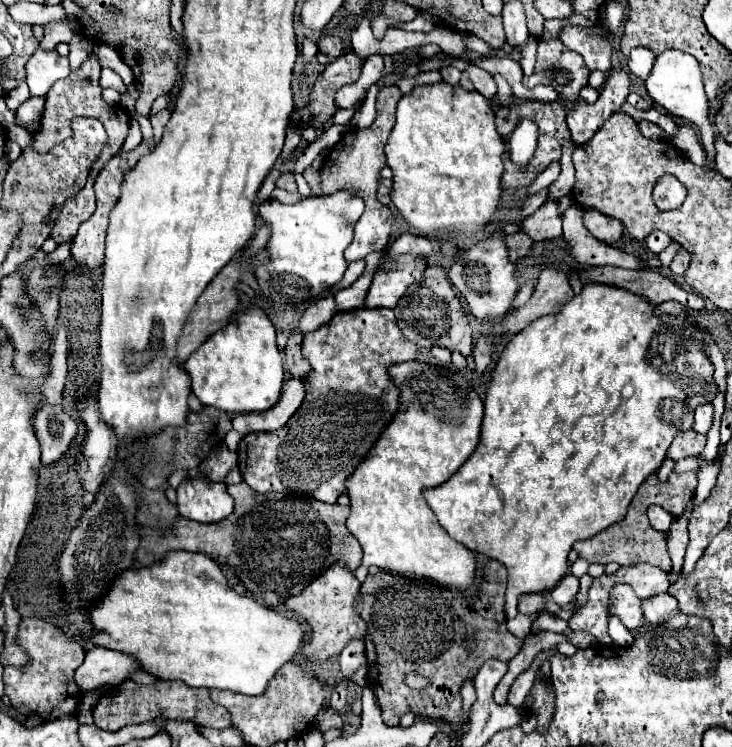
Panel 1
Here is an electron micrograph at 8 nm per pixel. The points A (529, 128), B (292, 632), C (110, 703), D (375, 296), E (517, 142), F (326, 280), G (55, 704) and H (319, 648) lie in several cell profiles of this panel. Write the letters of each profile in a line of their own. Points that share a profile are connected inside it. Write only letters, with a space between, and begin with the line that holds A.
A E
B
C
D
F
G
H

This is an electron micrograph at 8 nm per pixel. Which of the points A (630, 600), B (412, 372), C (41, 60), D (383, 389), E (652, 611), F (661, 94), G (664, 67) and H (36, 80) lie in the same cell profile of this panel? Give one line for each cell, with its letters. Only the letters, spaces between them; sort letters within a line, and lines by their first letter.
A
B
C H
D
E
F G

